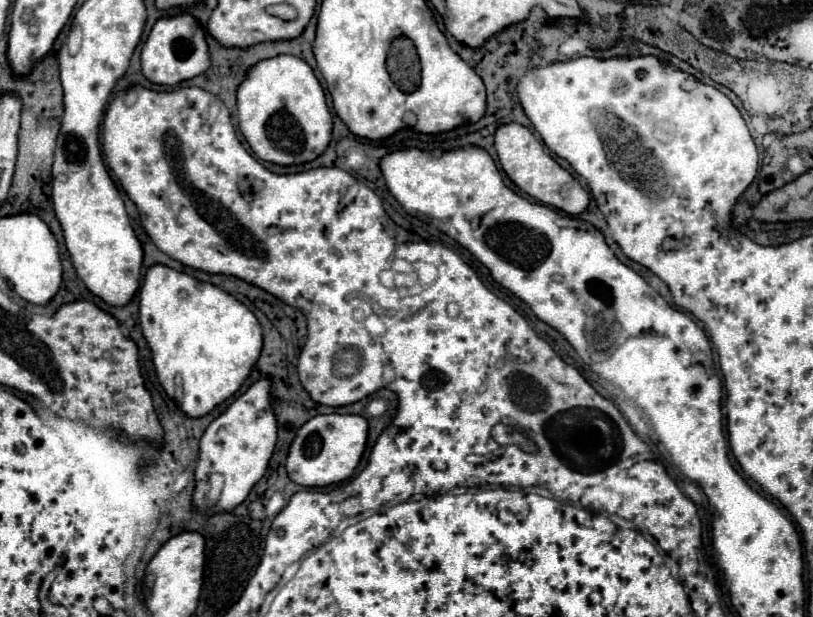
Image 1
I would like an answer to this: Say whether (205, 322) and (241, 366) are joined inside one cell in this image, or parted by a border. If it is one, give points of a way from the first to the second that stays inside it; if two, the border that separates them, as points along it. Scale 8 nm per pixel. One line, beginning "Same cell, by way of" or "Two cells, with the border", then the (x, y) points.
Same cell, by way of (219, 340)

